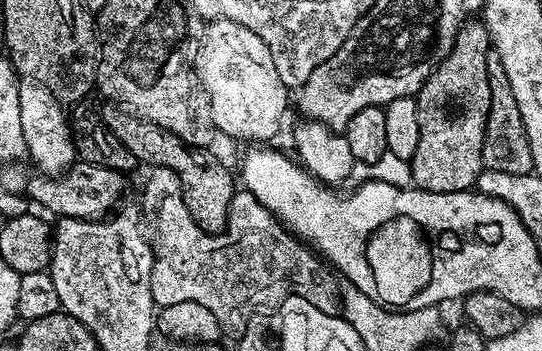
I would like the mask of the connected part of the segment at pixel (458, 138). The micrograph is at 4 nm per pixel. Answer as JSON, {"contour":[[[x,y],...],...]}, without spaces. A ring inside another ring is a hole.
{"contour":[[[469,20],[455,36],[451,52],[431,72],[417,95],[419,148],[412,160],[413,186],[427,192],[472,191],[483,171],[481,153],[489,124],[491,84],[487,56],[491,49],[484,21]]]}

